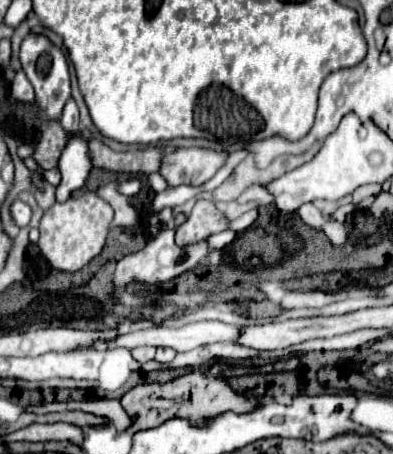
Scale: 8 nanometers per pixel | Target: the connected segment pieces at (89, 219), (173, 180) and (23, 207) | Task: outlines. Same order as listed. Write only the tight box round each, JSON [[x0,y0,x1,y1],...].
[[37,193,113,273],[159,149,227,189],[9,201,31,227]]

